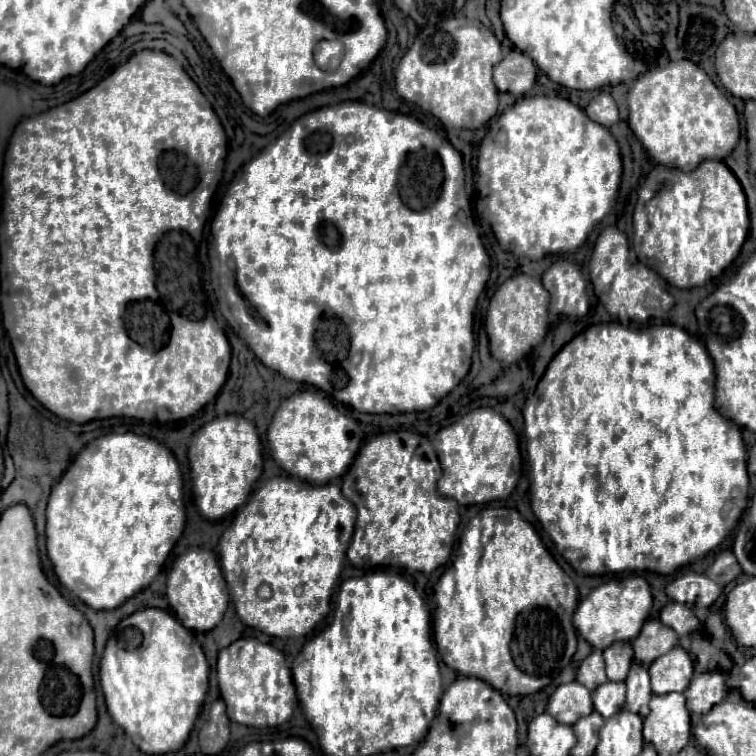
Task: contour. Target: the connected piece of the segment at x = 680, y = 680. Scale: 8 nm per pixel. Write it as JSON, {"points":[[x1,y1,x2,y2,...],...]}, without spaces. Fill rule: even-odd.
{"points":[[682,646,672,648,668,654,656,658,650,666,654,694,684,692,690,678,692,678,692,658]]}

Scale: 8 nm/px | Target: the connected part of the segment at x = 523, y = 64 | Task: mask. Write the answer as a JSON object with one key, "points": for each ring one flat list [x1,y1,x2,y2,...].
{"points":[[510,52,500,64,494,66,494,84,500,92,510,92,514,96,522,96,528,92,528,82,534,86,536,66,528,56,520,52]]}

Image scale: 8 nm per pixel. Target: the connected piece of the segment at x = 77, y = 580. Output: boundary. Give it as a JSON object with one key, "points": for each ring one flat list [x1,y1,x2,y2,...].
{"points":[[132,432,126,434,106,434,102,438,96,438,94,442,90,442,72,462,72,466,66,470,66,474,60,478,60,482,52,488,50,500,48,500,48,510,46,510,46,550,48,550,48,558,52,562,52,568,58,576,58,580,74,594,78,596,82,602,86,602,90,608,94,610,112,610,118,608,122,602,126,602,128,598,132,598,134,594,138,594,140,590,144,590,154,578,163,569,166,559,171,553,176,540,182,536,184,530,184,502,182,502,182,474,176,458,172,456,172,452,158,444,152,438,146,436,138,436]]}

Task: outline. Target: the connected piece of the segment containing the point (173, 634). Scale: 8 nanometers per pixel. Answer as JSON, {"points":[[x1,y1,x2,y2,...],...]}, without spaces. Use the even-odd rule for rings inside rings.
{"points":[[144,608,116,626,104,649,99,680,108,714,134,746,144,754,168,754,184,746,204,704,208,662,178,618,160,608]]}

